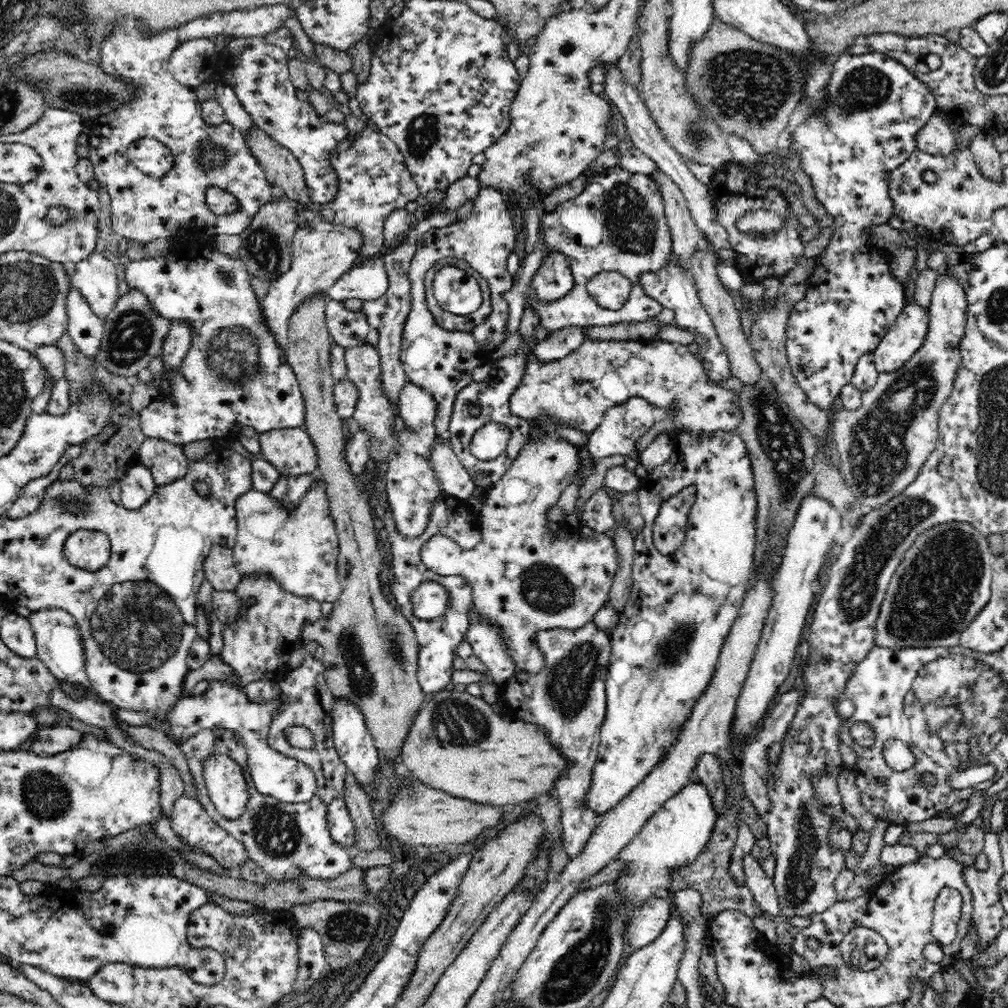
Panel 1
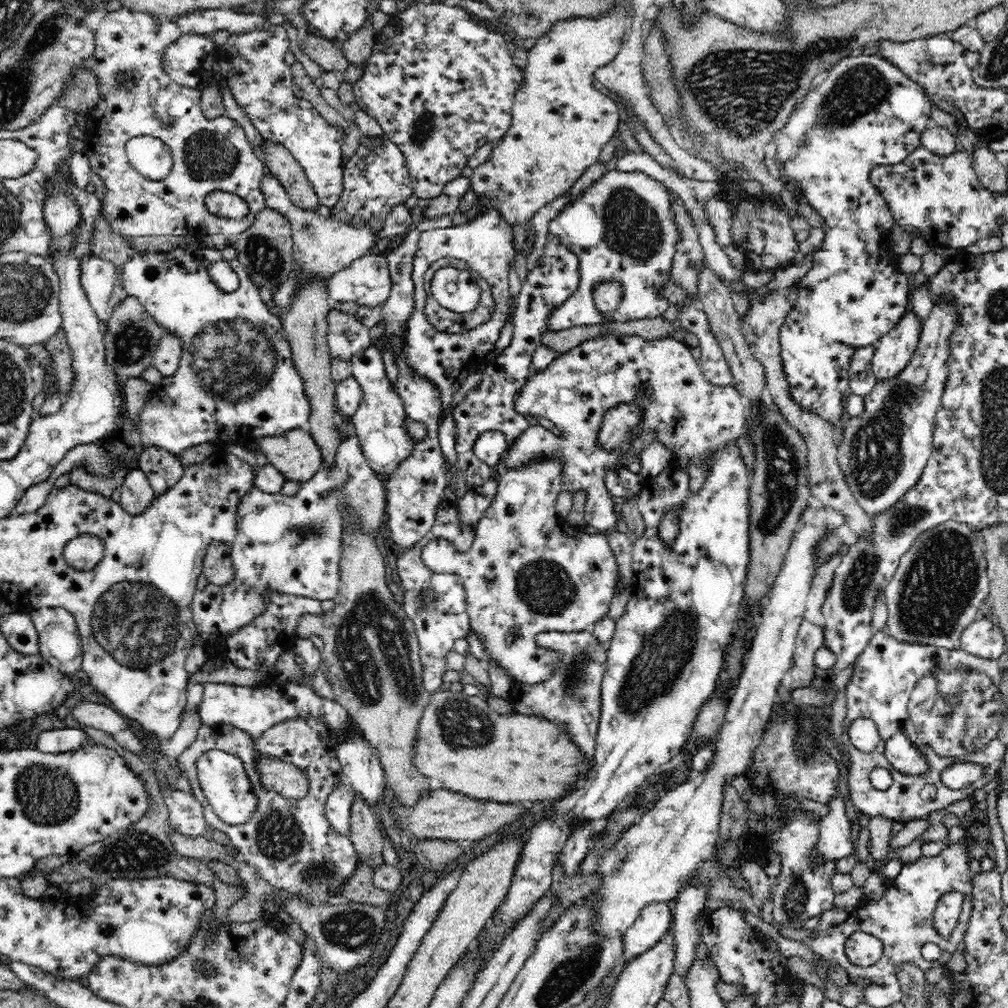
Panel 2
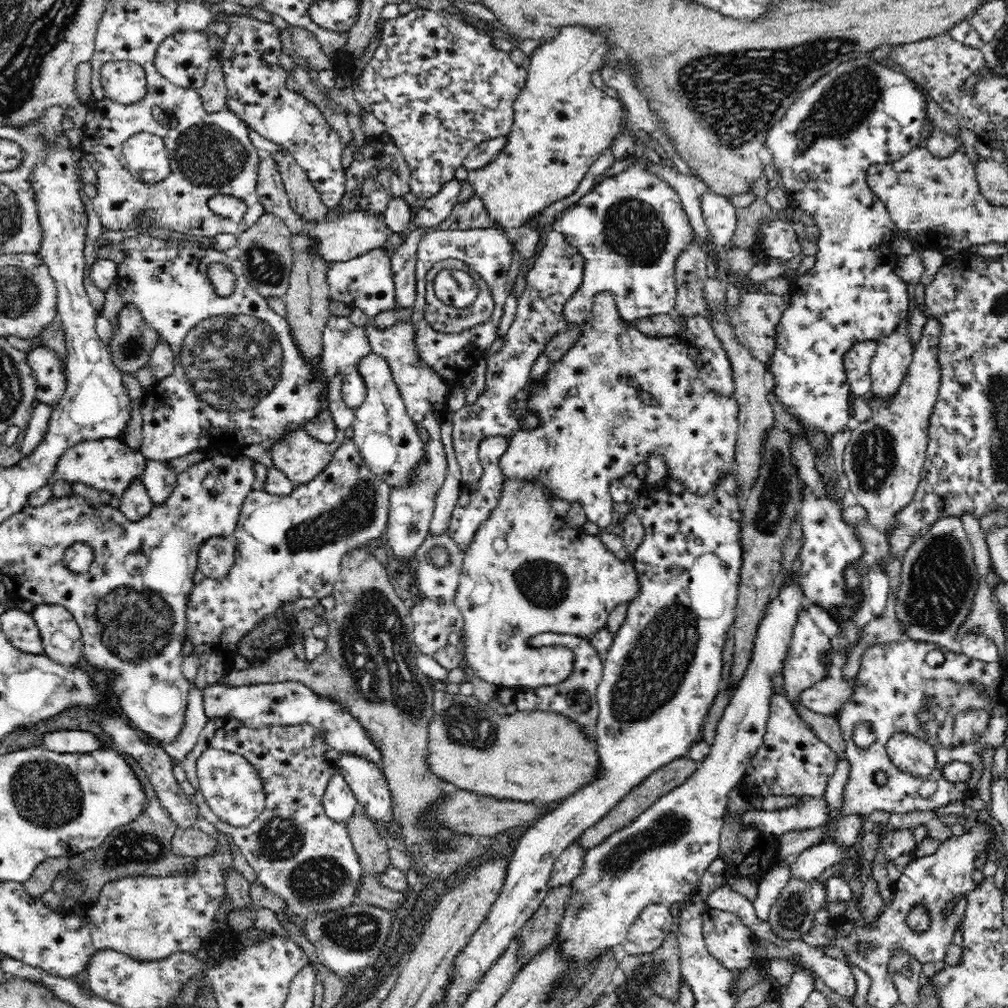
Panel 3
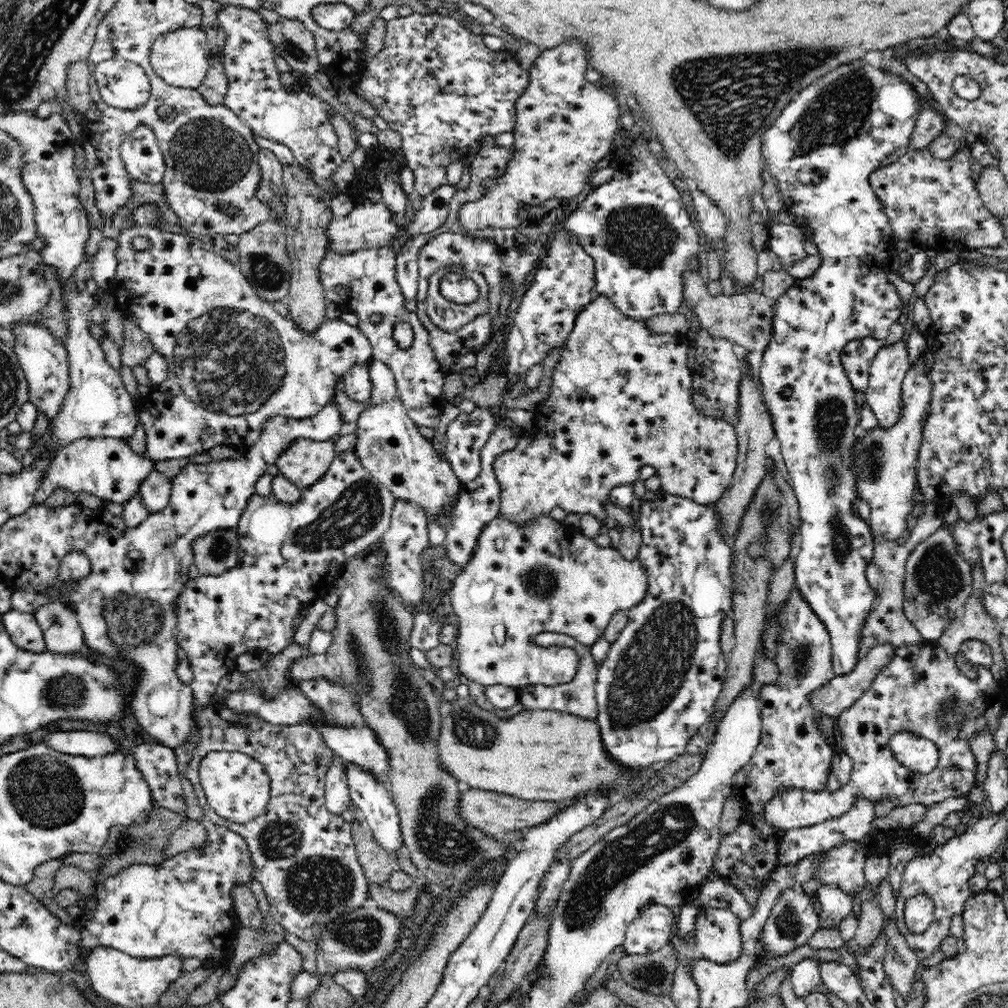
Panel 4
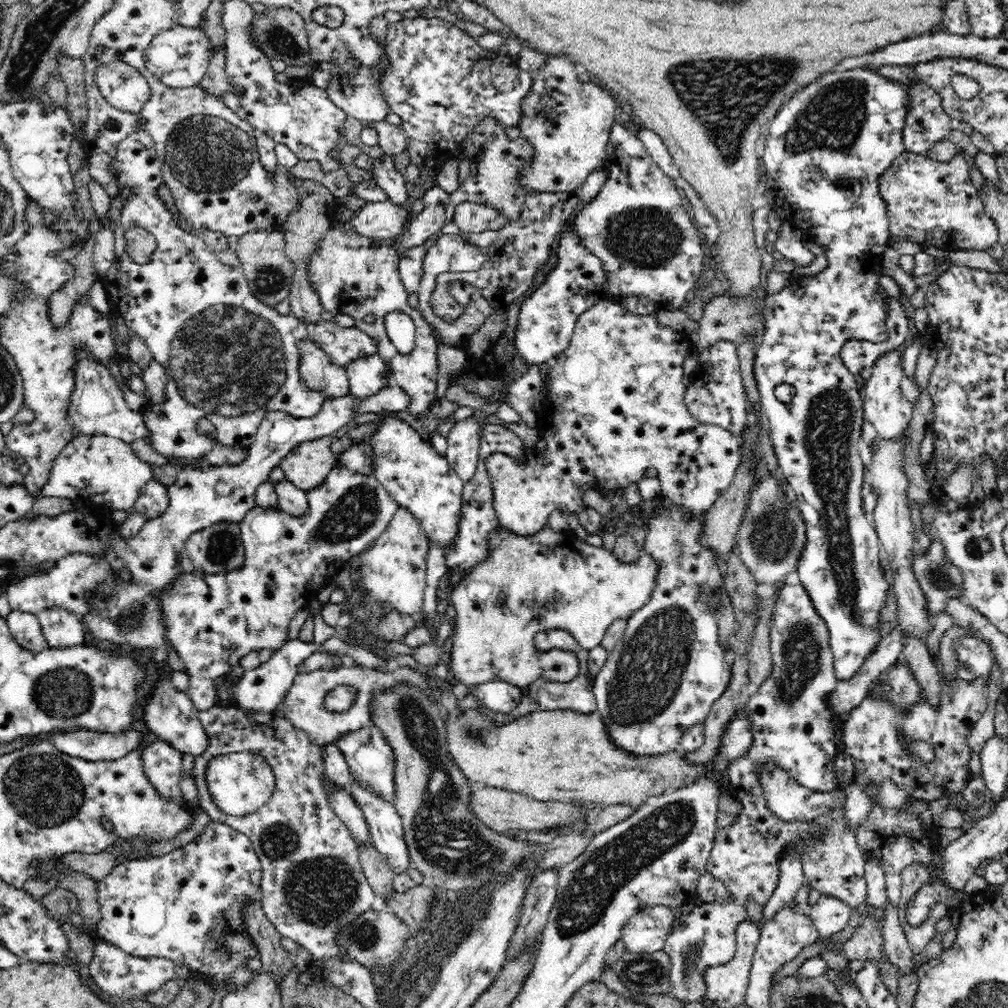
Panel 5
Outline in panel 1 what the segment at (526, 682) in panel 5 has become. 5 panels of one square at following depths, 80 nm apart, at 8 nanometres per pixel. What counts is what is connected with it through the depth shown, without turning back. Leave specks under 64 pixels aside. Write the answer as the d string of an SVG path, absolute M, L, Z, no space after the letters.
M542 415L537 419L531 420L532 428L541 430L541 435L537 439L532 439L525 443L518 453L518 456L514 459L514 462L510 465L510 468L501 476L499 481L496 481L491 488L489 488L487 503L484 504L477 514L478 526L480 531L480 541L477 542L474 548L468 551L459 550L454 544L451 538L444 535L434 535L420 550L422 562L436 574L442 576L461 576L465 582L468 582L468 586L472 587L472 610L473 614L485 623L485 626L489 628L495 628L497 630L497 636L501 638L503 646L505 646L505 652L509 656L509 660L513 662L513 666L516 667L517 672L523 672L528 676L539 674L540 671L546 667L546 656L543 655L542 650L536 645L534 636L538 631L547 631L548 629L565 628L568 630L576 630L586 626L588 623L592 623L594 616L602 610L604 603L608 602L611 592L611 586L616 576L616 570L618 568L618 555L616 555L616 547L614 547L614 539L612 539L611 533L598 533L596 532L592 539L584 539L583 537L575 538L571 540L570 534L555 534L558 529L556 526L560 524L553 524L547 519L547 512L558 503L562 491L575 479L576 468L578 468L578 446L572 444L558 435L556 431L557 420L550 418L550 415Z

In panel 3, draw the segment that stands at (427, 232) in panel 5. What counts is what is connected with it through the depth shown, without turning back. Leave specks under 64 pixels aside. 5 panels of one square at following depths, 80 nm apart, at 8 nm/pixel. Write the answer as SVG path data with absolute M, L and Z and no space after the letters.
M454 177L432 198L425 199L424 205L414 214L412 228L432 228L448 219L454 204L459 201L462 181Z

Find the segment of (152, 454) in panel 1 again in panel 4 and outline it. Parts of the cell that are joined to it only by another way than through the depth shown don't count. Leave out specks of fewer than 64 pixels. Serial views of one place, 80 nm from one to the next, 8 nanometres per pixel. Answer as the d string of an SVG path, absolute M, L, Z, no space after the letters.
M152 469L148 473L148 476L146 476L141 484L139 493L150 514L168 506L171 488L172 480L165 477L158 470Z

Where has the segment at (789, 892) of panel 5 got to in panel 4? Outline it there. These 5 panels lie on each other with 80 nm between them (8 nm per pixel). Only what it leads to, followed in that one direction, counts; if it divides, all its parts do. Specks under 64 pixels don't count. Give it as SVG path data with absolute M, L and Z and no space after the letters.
M858 798L854 802L854 806L846 814L837 815L811 827L786 830L783 840L780 840L779 863L782 863L782 865L795 865L806 856L841 846L847 842L858 842L863 845L868 832L872 830L871 822L874 820L874 816L873 802L866 800L866 798Z

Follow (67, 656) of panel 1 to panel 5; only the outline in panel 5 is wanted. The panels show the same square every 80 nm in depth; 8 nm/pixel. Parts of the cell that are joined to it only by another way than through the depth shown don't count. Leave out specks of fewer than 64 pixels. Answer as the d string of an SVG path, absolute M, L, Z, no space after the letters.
M50 607L37 614L39 623L43 627L49 647L68 648L84 642L86 632L82 620L60 607Z

